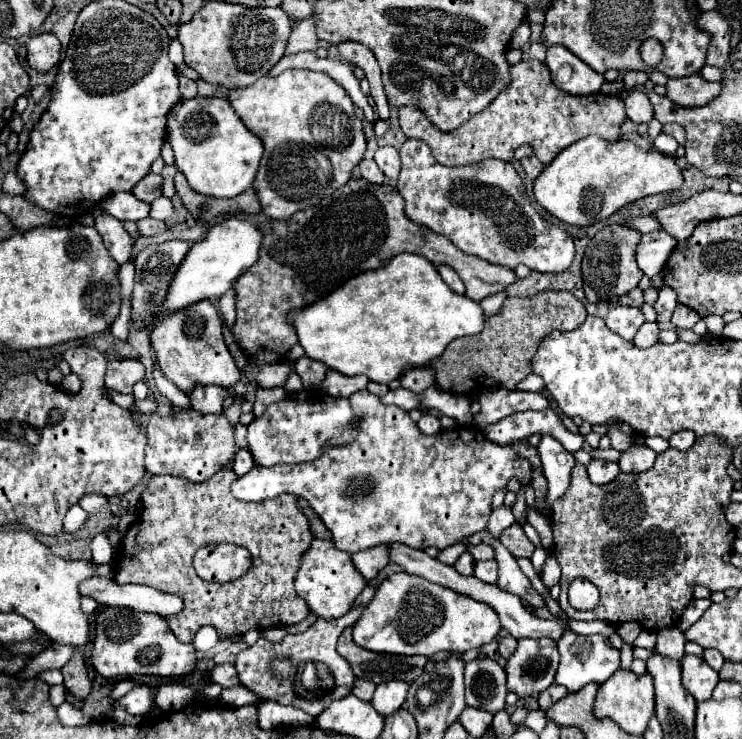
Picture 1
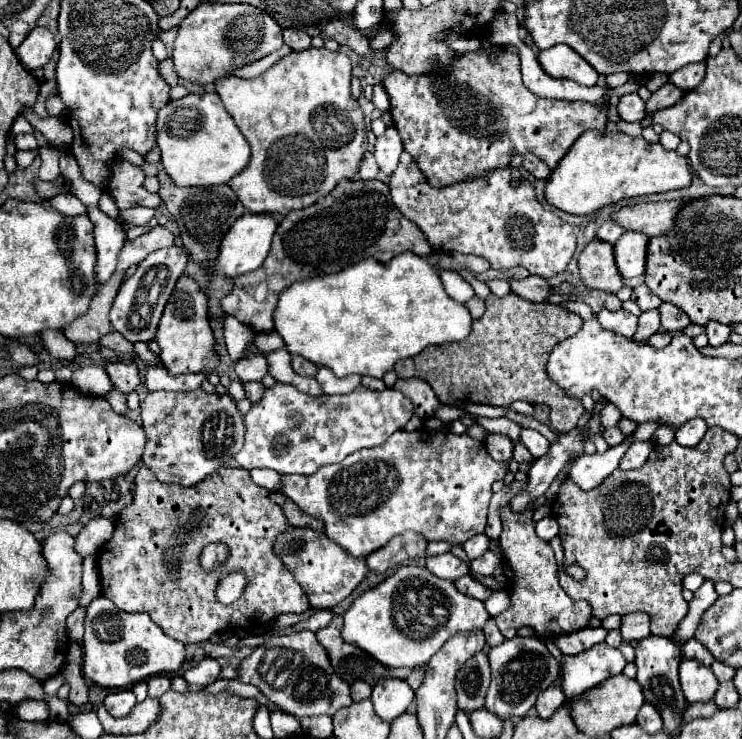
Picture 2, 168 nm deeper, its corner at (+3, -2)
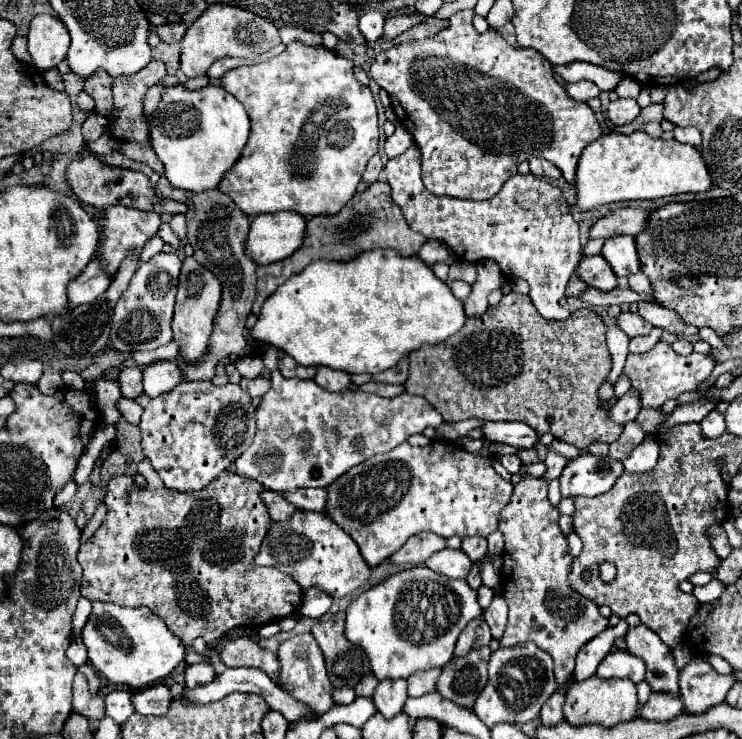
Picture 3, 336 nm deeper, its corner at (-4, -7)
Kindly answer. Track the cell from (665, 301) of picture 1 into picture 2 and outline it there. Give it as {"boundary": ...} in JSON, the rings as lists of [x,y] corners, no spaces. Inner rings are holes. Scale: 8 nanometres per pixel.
{"boundary":[[[646,310],[640,314],[638,318],[638,330],[634,334],[636,342],[646,342],[652,334],[660,332],[660,318],[658,318],[658,310]]]}

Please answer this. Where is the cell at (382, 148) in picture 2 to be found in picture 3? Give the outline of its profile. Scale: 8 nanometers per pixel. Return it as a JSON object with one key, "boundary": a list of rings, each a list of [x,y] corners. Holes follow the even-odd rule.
{"boundary":[[[399,125],[399,127],[395,129],[395,133],[393,133],[391,137],[387,137],[387,141],[385,141],[385,153],[387,153],[387,157],[391,159],[391,157],[395,157],[395,155],[401,155],[411,143],[413,143],[413,139],[411,139],[409,131],[405,131],[405,129]]]}

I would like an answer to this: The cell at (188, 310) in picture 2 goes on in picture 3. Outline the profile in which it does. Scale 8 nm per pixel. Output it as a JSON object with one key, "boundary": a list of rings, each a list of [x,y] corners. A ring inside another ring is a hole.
{"boundary":[[[193,255],[185,257],[179,275],[179,291],[177,291],[177,303],[173,315],[173,335],[175,335],[175,343],[179,345],[179,353],[187,361],[199,361],[205,355],[219,303],[221,303],[219,279],[211,275],[207,267],[201,267]]]}

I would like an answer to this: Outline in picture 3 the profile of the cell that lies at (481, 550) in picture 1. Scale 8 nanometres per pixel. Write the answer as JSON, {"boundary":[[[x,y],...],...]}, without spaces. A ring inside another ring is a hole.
{"boundary":[[[465,537],[461,543],[461,551],[471,561],[481,561],[487,553],[487,539],[485,537]]]}

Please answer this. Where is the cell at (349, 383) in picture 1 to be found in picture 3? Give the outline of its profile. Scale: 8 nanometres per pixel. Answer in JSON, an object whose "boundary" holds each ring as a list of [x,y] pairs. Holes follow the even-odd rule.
{"boundary":[[[317,367],[315,383],[319,383],[327,391],[341,391],[341,389],[349,387],[351,377],[345,371],[335,371],[329,367]]]}

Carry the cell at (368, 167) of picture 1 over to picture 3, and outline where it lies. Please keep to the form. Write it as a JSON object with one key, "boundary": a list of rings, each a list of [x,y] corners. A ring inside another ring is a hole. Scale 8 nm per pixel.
{"boundary":[[[375,155],[375,157],[367,163],[367,167],[365,167],[365,171],[363,171],[363,181],[365,181],[367,185],[375,183],[375,181],[377,181],[377,175],[379,175],[379,171],[381,171],[381,169],[383,169],[381,157],[379,157],[379,155]]]}

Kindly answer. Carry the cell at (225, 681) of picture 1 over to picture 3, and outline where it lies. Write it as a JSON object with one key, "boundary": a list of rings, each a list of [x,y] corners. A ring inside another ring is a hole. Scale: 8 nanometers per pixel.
{"boundary":[[[197,663],[197,665],[189,665],[185,669],[185,685],[189,689],[197,687],[197,685],[207,685],[215,679],[215,671],[209,663]]]}

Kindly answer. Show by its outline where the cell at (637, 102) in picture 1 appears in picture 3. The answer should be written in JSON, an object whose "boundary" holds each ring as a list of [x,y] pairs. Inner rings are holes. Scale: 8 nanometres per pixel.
{"boundary":[[[617,99],[611,101],[607,107],[607,117],[613,125],[625,125],[631,123],[639,115],[641,107],[637,105],[635,99]]]}

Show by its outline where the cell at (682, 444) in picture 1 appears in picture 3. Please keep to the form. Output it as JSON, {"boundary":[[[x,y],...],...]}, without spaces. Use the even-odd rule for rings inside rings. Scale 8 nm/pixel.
{"boundary":[[[711,411],[703,421],[701,421],[703,435],[707,437],[719,437],[725,431],[725,415],[719,411]]]}

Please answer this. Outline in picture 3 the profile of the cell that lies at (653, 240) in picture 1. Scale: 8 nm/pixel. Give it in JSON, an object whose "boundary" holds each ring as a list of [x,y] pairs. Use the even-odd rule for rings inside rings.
{"boundary":[[[631,235],[609,237],[603,243],[601,255],[611,265],[613,273],[617,277],[629,277],[629,275],[641,271],[639,257],[637,257],[637,249],[635,249],[635,239]]]}

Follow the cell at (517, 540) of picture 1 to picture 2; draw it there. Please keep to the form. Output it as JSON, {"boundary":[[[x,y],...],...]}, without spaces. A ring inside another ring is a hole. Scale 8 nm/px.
{"boundary":[[[504,506],[500,510],[500,518],[502,518],[500,548],[514,572],[514,582],[508,588],[512,596],[512,606],[510,610],[494,618],[504,638],[514,638],[520,626],[530,626],[536,630],[538,636],[546,636],[546,638],[552,638],[554,634],[560,634],[560,632],[574,632],[584,628],[590,620],[590,604],[578,602],[578,608],[574,608],[574,602],[570,600],[570,596],[560,588],[554,552],[548,546],[548,542],[536,536],[530,508],[518,514],[518,512],[512,512],[510,506]]]}

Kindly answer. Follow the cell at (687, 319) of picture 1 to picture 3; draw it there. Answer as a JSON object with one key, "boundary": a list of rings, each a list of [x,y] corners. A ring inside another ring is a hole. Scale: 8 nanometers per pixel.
{"boundary":[[[639,303],[639,315],[641,315],[645,321],[653,323],[655,327],[665,329],[665,331],[669,331],[669,333],[675,333],[675,335],[679,335],[679,337],[689,337],[689,335],[699,333],[697,327],[683,323],[681,317],[679,317],[675,311],[669,311],[667,307],[661,307],[661,305]]]}

